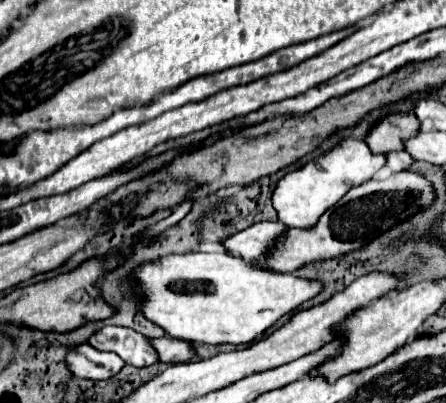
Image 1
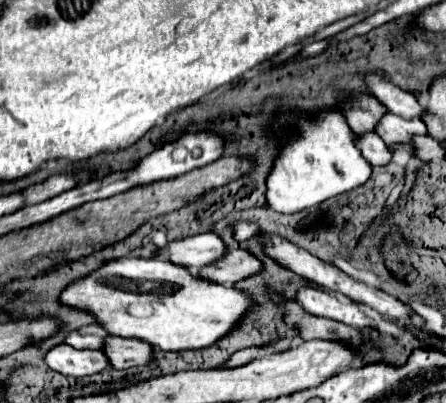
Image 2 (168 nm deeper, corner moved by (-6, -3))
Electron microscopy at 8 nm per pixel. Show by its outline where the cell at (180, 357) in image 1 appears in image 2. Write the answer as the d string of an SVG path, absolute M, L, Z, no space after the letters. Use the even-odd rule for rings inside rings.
M110 336L110 344L106 344L104 354L110 358L112 368L116 370L132 366L150 366L156 360L152 344L122 336Z

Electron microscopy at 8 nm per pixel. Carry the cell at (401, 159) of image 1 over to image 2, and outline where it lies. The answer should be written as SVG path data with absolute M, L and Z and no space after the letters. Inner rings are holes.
M378 134L358 136L358 148L362 148L362 154L374 166L388 166L392 162L392 150L380 140Z

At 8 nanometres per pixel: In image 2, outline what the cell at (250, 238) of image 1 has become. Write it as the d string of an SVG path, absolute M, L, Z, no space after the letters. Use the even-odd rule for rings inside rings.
M214 232L176 240L176 242L170 242L166 248L170 250L172 262L178 262L190 270L200 270L204 266L210 266L222 256L226 256L228 252L228 246L224 244L224 240Z

